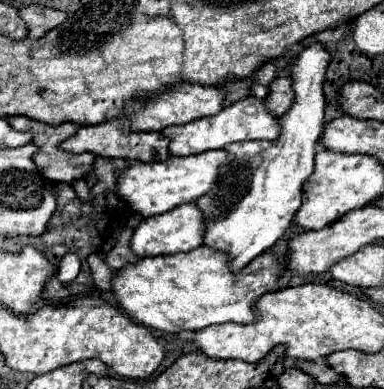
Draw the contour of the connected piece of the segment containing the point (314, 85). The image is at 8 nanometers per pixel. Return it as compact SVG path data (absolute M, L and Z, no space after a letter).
M319 42L307 46L293 62L291 66L291 80L293 80L293 106L279 116L279 126L281 126L281 136L273 142L265 144L229 144L223 150L229 154L225 164L219 168L219 178L213 184L213 188L199 196L195 204L203 212L205 218L205 236L203 244L209 246L211 250L221 250L225 256L229 256L229 268L231 272L237 272L245 268L255 256L263 254L269 250L289 228L295 212L301 206L301 190L303 182L311 176L313 172L313 158L315 158L315 144L321 136L323 130L323 108L325 108L325 96L323 96L323 80L325 80L325 70L331 62L331 54L327 48Z

